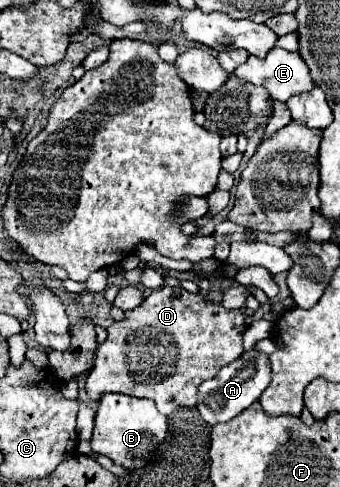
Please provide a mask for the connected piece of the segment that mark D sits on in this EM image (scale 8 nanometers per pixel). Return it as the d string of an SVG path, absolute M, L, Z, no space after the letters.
M163 286L163 288L155 290L155 292L151 292L135 310L125 312L125 316L127 316L125 320L115 322L115 324L107 330L109 336L107 336L107 340L105 340L103 344L99 344L97 358L95 358L95 366L93 366L93 370L87 374L85 390L87 390L87 398L89 398L91 402L99 402L99 400L103 398L103 394L107 394L107 392L117 392L117 394L127 394L127 396L137 396L137 398L149 398L149 400L153 400L153 402L157 404L157 408L159 408L161 414L169 416L175 408L191 408L191 406L195 406L195 404L197 404L197 386L199 386L203 380L209 380L209 378L217 376L217 372L219 372L223 366L235 362L235 360L243 354L243 332L245 332L245 316L243 316L243 312L241 312L241 310L227 310L227 308L223 308L219 302L207 300L207 298L203 298L201 294L191 294L191 292L187 292L187 290L179 288L179 286Z

